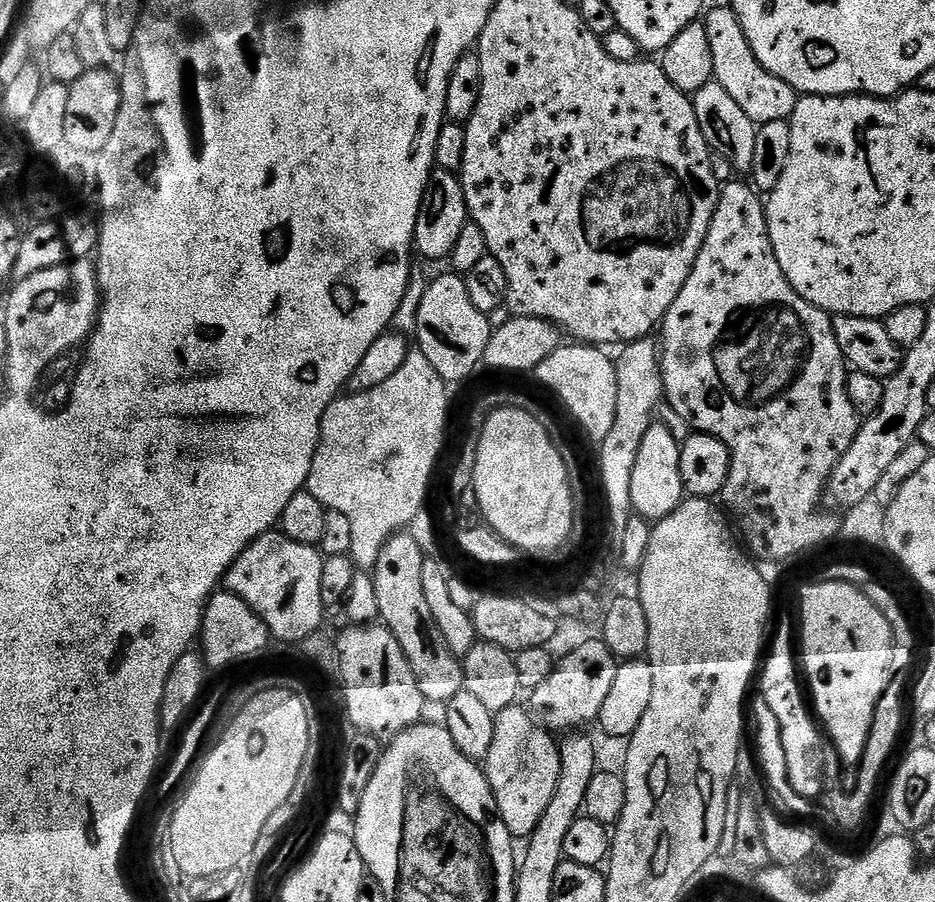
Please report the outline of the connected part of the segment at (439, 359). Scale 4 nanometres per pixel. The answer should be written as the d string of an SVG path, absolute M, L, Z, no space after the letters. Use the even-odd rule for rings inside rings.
M440 276L432 280L421 291L420 304L414 309L416 316L416 340L418 350L430 362L441 379L455 386L464 380L476 367L481 367L486 346L494 331L488 325L485 313L470 302L470 294L466 290L463 279L456 276Z

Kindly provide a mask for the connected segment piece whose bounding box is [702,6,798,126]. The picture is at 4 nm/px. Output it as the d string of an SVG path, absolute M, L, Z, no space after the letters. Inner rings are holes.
M731 6L711 8L707 9L702 23L706 30L706 38L710 38L710 58L714 62L712 75L715 83L720 84L722 90L726 90L730 98L734 98L734 102L738 102L746 118L750 118L757 126L779 120L791 121L798 99L796 89L760 65L742 30L742 22Z

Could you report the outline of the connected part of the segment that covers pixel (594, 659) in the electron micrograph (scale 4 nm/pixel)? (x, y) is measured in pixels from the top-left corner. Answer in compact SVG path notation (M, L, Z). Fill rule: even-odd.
M596 638L578 645L561 664L559 661L553 667L550 678L546 678L542 686L531 689L530 711L536 723L553 734L572 734L587 729L584 728L587 724L595 725L602 705L610 695L610 686L614 686L617 663L603 639Z

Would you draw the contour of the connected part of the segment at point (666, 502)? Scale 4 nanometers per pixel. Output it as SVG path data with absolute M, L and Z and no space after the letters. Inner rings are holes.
M652 422L646 434L642 434L642 444L638 446L638 462L630 474L630 502L635 515L643 516L649 522L666 518L684 503L686 493L680 473L681 441L664 424Z

